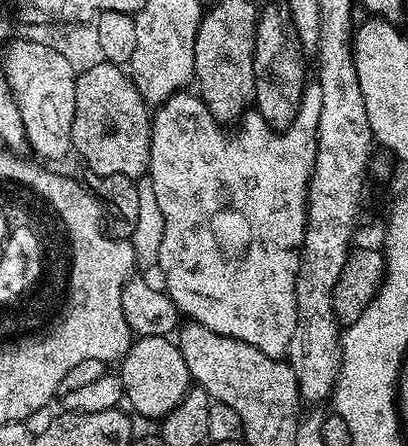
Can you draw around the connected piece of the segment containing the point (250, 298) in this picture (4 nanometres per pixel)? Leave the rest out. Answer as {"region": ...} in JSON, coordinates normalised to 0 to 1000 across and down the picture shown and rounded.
{"region":[[[772,184],[757,188],[740,200],[728,226],[728,258],[721,271],[691,291],[667,287],[635,249],[605,247],[593,253],[583,271],[586,289],[569,305],[547,305],[544,291],[537,289],[544,287],[539,271],[527,267],[525,256],[507,244],[507,235],[485,213],[466,215],[458,202],[431,206],[404,231],[387,235],[370,262],[370,352],[360,365],[358,392],[370,397],[382,457],[392,462],[395,489],[402,491],[402,522],[395,527],[385,601],[400,608],[400,628],[409,635],[404,639],[409,661],[441,702],[475,724],[502,731],[544,753],[581,758],[610,776],[630,776],[640,794],[676,803],[701,800],[703,785],[713,776],[718,740],[728,731],[723,635],[733,621],[738,565],[725,549],[740,540],[745,504],[723,502],[723,430],[740,433],[750,424],[752,406],[762,401],[762,370],[772,365],[772,298],[787,247],[782,191]]]}

